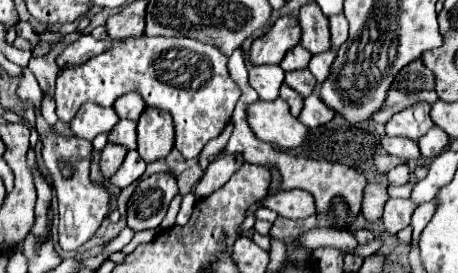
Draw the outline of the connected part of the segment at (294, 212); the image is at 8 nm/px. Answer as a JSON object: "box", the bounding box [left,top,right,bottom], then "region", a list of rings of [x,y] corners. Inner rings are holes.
{"box":[264,188,316,218],"region":[[[296,188],[296,190],[282,190],[274,196],[268,196],[264,200],[264,206],[278,212],[284,218],[308,218],[316,212],[312,196],[308,192]]]}

